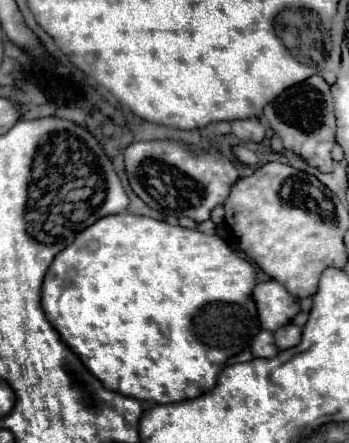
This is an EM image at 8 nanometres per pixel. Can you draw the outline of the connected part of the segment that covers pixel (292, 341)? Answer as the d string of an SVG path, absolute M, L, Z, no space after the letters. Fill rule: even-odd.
M288 323L288 325L284 325L284 327L274 331L274 339L276 339L278 349L290 349L290 347L298 345L300 335L302 335L302 329L292 325L292 323Z

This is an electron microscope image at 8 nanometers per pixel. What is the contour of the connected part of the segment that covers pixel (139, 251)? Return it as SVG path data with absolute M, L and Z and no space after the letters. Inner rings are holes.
M118 213L98 219L94 225L86 227L82 233L76 235L74 243L62 249L42 285L42 309L46 313L46 319L52 323L52 327L60 333L62 341L80 357L80 361L90 369L90 373L102 381L102 385L110 391L116 391L126 397L134 397L138 401L154 401L154 403L178 403L190 397L198 397L212 389L216 385L216 377L222 369L222 365L228 359L228 347L230 357L248 349L248 339L252 341L254 335L260 331L256 307L252 301L252 289L256 285L256 271L254 267L236 255L220 237L216 235L204 235L194 229L184 229L180 225L168 225L164 221L156 221L142 215L130 215L130 213Z

